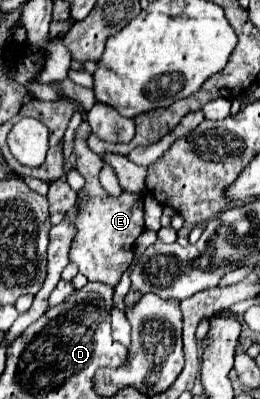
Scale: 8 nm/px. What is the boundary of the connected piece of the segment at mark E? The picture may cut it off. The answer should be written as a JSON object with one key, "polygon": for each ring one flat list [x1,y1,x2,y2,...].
{"polygon":[[80,124,74,140,74,152,78,154,76,170,84,176,86,186,78,192,78,216,76,216,76,238,70,250,70,262,78,266,78,270,90,280,115,287,120,281,122,272,132,262,132,246,134,240,144,230,142,218,142,196,122,192,120,196,108,196,99,182,99,172,103,166,100,156,88,150,86,138,90,134,88,124]]}

